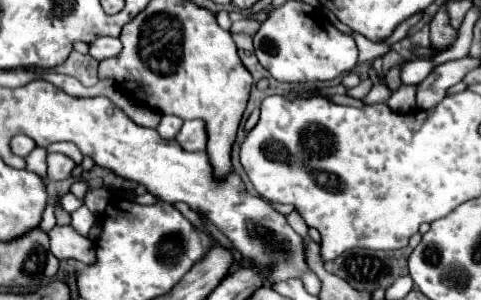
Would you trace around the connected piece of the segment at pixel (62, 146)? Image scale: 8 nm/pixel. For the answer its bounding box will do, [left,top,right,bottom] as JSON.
[47,142,83,162]

